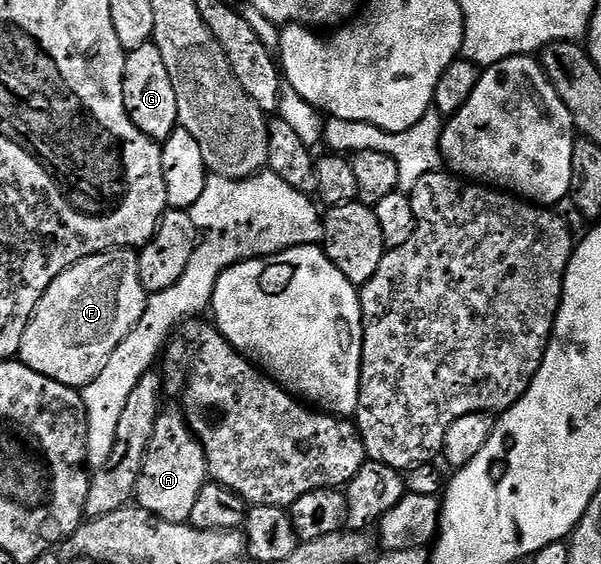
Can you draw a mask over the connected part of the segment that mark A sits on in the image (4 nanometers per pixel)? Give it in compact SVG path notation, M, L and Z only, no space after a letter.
M165 409L154 424L154 436L150 436L150 448L138 476L134 495L135 505L146 512L171 522L188 522L198 492L210 481L208 461L202 444L188 426L188 420L179 409Z

